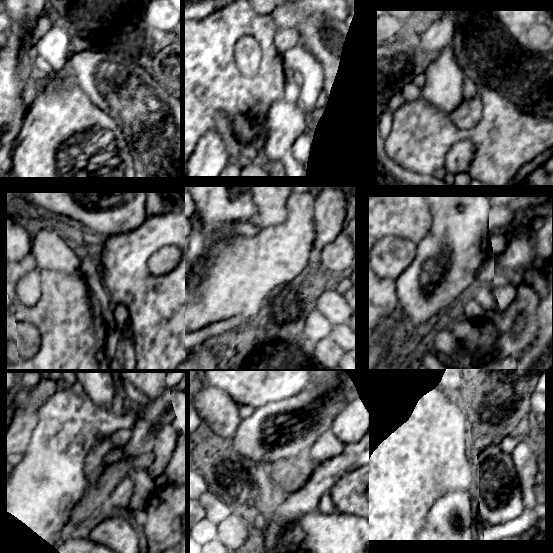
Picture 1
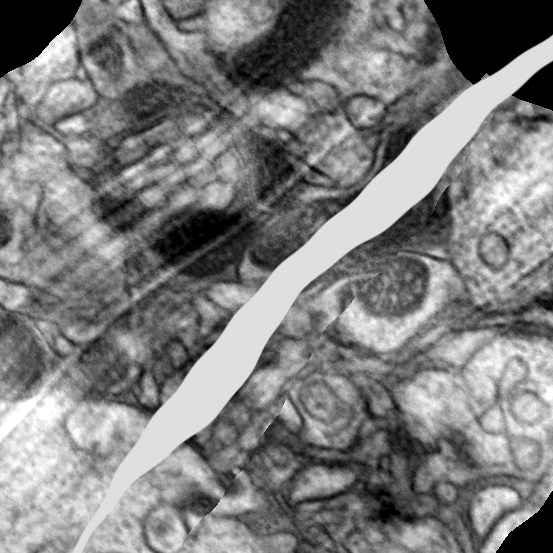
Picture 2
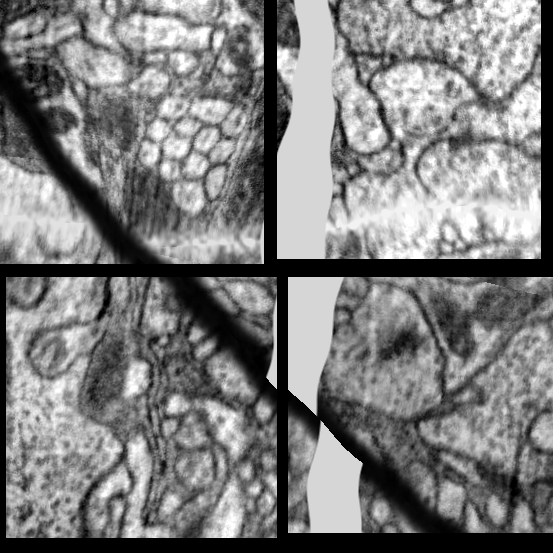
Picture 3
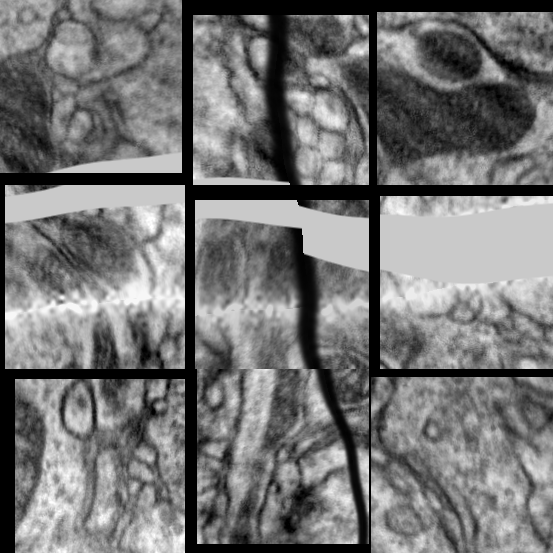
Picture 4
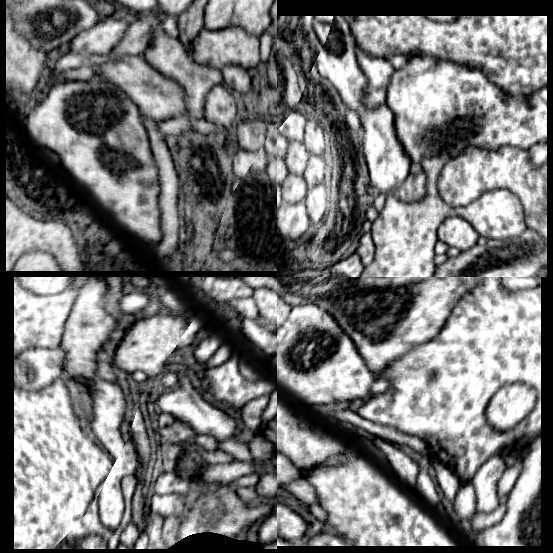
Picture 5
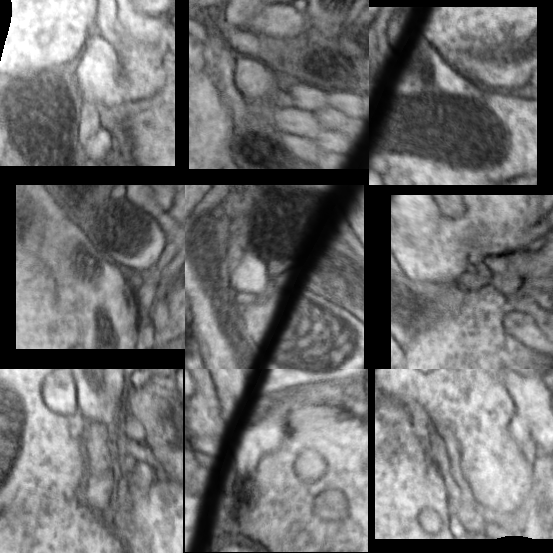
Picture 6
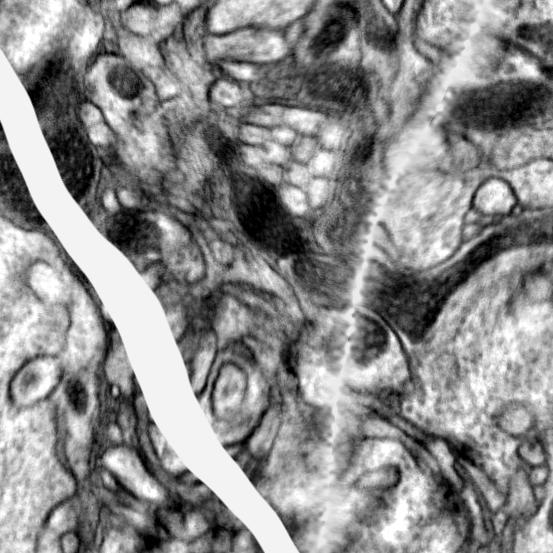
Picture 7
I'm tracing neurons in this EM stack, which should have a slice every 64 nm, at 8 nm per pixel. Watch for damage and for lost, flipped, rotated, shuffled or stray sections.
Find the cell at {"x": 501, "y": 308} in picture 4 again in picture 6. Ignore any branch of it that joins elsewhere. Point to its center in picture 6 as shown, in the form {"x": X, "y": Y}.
{"x": 497, "y": 263}

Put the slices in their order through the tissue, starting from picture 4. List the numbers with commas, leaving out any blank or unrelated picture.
4, 6, 1, 2, 7, 5, 3

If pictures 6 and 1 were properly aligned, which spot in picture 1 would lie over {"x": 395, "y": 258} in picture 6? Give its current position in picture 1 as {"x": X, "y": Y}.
{"x": 388, "y": 136}

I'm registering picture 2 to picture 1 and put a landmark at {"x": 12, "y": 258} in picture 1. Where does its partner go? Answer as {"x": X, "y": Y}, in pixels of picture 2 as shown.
{"x": 448, "y": 392}

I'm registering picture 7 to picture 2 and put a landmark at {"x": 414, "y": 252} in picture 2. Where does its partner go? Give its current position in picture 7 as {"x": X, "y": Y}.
{"x": 388, "y": 324}

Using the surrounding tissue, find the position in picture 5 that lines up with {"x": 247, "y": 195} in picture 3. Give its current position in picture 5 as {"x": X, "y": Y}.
{"x": 341, "y": 217}

